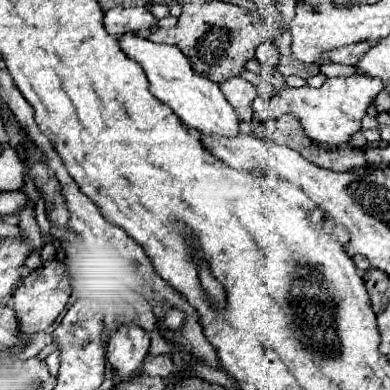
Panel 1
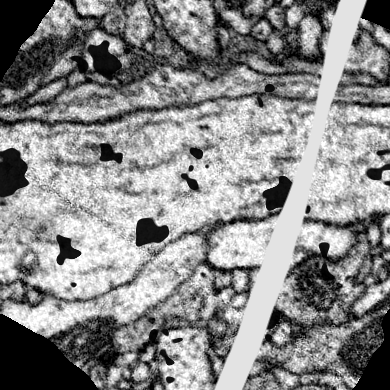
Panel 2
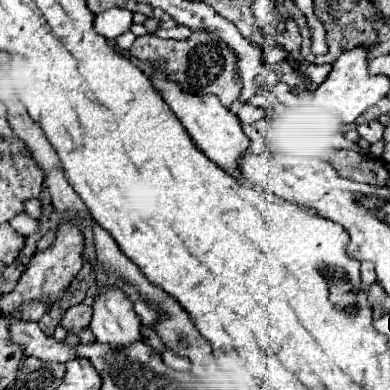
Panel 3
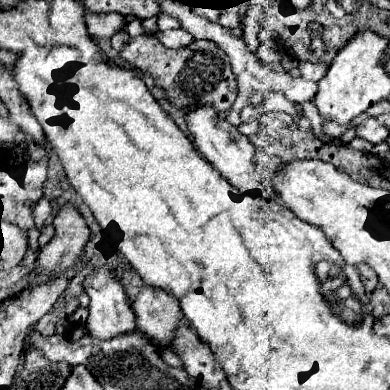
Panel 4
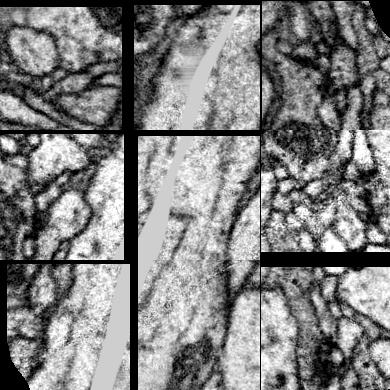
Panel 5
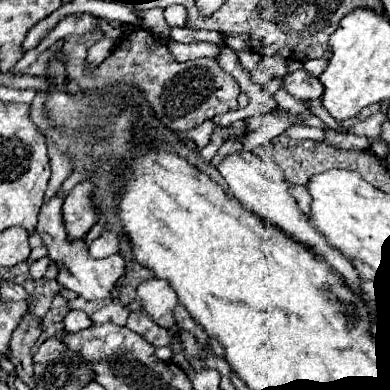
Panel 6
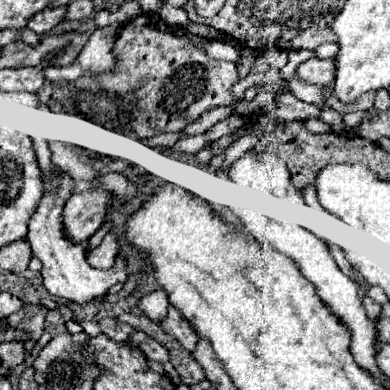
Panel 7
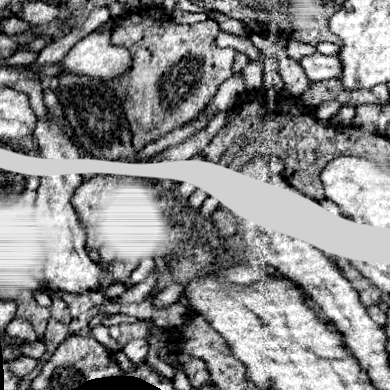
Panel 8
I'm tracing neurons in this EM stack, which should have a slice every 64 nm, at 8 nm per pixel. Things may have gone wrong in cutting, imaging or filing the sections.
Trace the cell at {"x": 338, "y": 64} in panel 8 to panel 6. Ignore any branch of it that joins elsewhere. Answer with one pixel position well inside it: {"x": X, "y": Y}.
{"x": 303, "y": 87}

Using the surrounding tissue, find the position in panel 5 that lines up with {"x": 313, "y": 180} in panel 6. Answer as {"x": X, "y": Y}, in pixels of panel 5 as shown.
{"x": 270, "y": 301}

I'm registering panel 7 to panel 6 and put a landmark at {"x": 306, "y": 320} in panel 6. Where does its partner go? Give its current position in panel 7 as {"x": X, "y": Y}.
{"x": 299, "y": 339}

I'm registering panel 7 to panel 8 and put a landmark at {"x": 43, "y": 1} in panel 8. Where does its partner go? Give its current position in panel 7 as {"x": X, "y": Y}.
{"x": 44, "y": 8}

